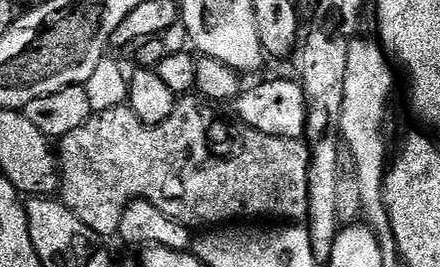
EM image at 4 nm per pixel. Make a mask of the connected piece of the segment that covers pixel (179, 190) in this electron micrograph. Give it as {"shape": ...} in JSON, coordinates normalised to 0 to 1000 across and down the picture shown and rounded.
{"shape":[[[423,356],[411,367],[405,382],[405,397],[391,416],[391,431],[382,438],[382,446],[373,446],[373,461],[364,461],[361,468],[330,468],[320,446],[314,442],[300,412],[293,408],[286,393],[275,393],[273,401],[264,401],[255,416],[227,416],[225,423],[207,419],[205,442],[195,449],[182,476],[173,476],[173,491],[155,491],[155,506],[145,506],[136,517],[127,543],[127,577],[130,577],[130,607],[132,629],[139,644],[139,697],[136,697],[136,749],[143,768],[155,772],[164,790],[164,805],[173,805],[173,820],[182,820],[182,835],[191,835],[191,850],[209,850],[209,865],[218,865],[230,888],[236,895],[250,895],[250,884],[257,891],[261,876],[268,869],[268,854],[273,850],[273,805],[282,805],[282,775],[291,775],[291,760],[300,760],[302,753],[334,753],[336,760],[345,760],[355,775],[364,775],[364,790],[373,790],[373,805],[391,805],[391,820],[400,820],[409,835],[418,835],[420,843],[434,850],[448,850],[448,843],[468,843],[459,850],[505,850],[516,835],[532,835],[539,813],[632,813],[623,820],[639,820],[650,835],[686,835],[698,824],[705,809],[705,730],[700,723],[700,663],[705,655],[705,566],[702,554],[684,524],[666,528],[664,521],[636,521],[627,506],[600,506],[600,491],[582,491],[573,476],[564,476],[561,468],[552,468],[548,453],[539,446],[525,446],[520,453],[518,442],[505,438],[502,404],[489,401],[480,382],[448,360],[448,356]]]}

